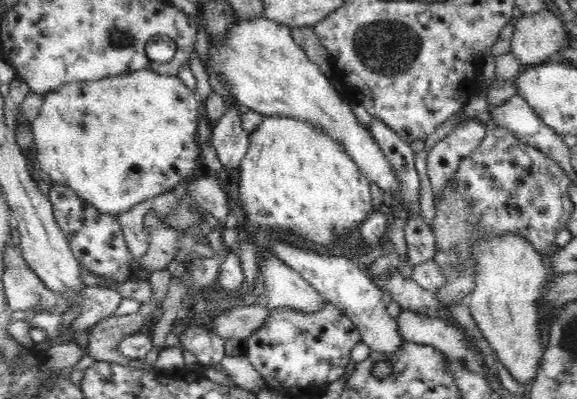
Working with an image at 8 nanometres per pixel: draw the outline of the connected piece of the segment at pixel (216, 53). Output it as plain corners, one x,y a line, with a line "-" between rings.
256,17
250,20
237,19
233,29
228,32
221,43
210,43
211,67
217,73
220,81
229,89
231,97
239,105
245,105
249,110
267,116
288,116
297,120
306,120
315,128
320,128
324,134
337,140
343,145
345,153
355,162
357,168
371,182
384,192
390,192
399,200
401,183
393,165
387,161
384,153
379,149
375,137
357,121
349,99
343,94
333,81
327,80
319,66
309,60
305,51
291,37
291,28
285,24
278,24
265,17

